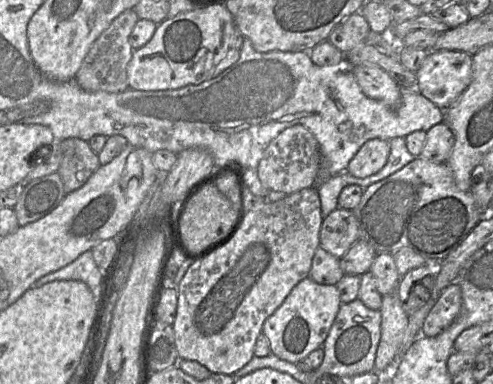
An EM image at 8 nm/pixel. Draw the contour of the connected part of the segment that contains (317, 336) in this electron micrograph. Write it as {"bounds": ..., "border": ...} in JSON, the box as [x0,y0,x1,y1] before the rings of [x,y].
{"bounds":[262,278,340,364],"border":[[[310,278],[300,281],[263,324],[262,333],[269,341],[271,354],[296,364],[312,351],[322,348],[340,305],[335,285],[321,285]]]}

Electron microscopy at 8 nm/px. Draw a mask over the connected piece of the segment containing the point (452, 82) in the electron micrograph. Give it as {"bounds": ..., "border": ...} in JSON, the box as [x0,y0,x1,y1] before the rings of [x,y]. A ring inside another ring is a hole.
{"bounds":[415,50,472,110],"border":[[[429,50],[415,74],[420,94],[445,110],[469,86],[472,56],[454,50]]]}

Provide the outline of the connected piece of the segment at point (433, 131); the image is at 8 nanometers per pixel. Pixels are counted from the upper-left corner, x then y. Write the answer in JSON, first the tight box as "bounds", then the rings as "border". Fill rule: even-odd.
{"bounds":[416,123,454,163],"border":[[[444,123],[437,124],[426,132],[422,152],[416,158],[435,163],[446,163],[454,145],[454,135]]]}

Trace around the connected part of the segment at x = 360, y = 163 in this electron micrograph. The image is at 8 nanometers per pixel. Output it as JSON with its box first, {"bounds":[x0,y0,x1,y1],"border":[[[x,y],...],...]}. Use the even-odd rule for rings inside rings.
{"bounds":[345,139,389,178],"border":[[[372,139],[362,145],[345,172],[356,178],[366,178],[379,172],[389,156],[389,141]]]}

